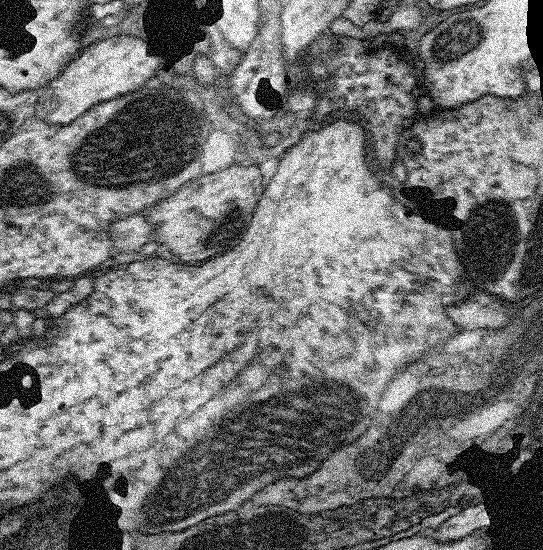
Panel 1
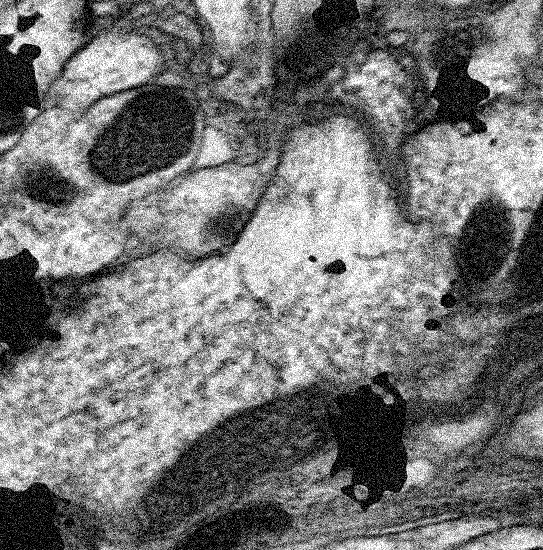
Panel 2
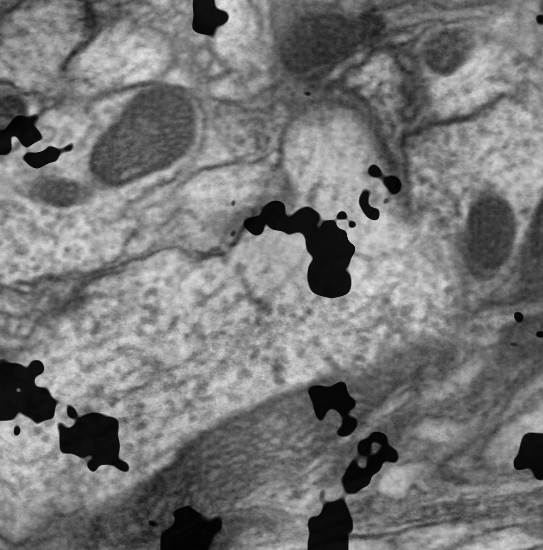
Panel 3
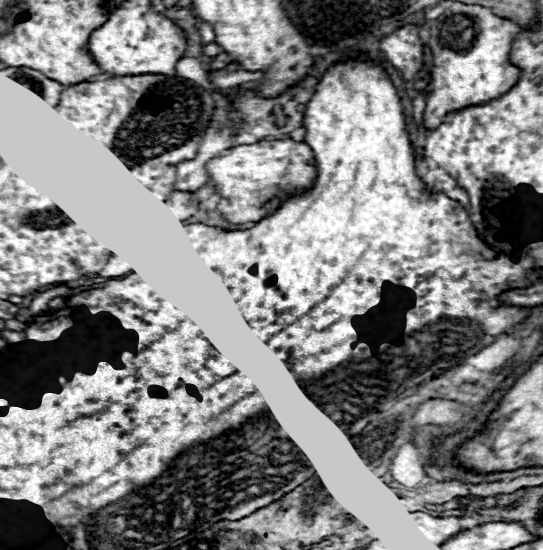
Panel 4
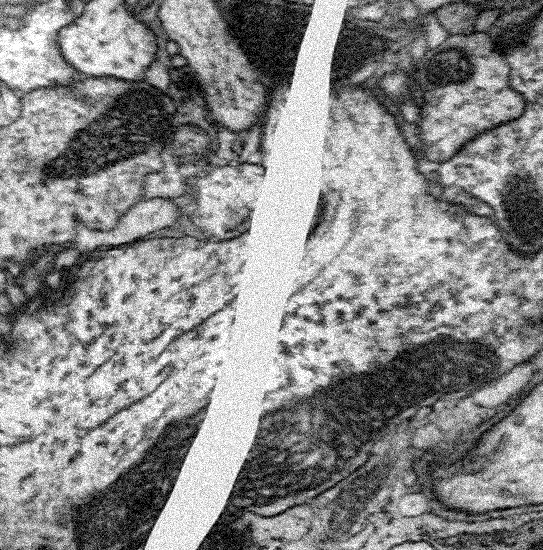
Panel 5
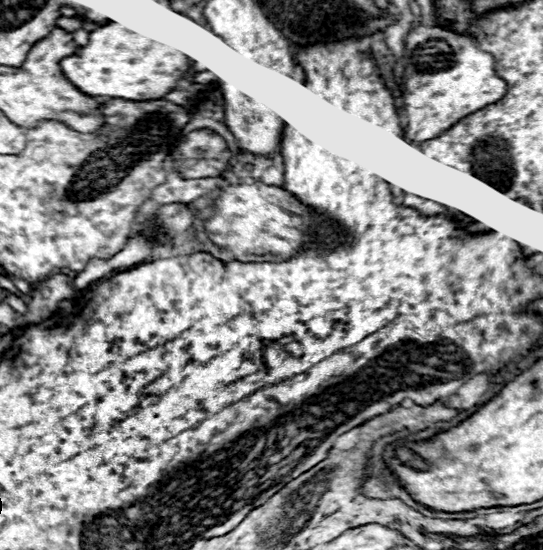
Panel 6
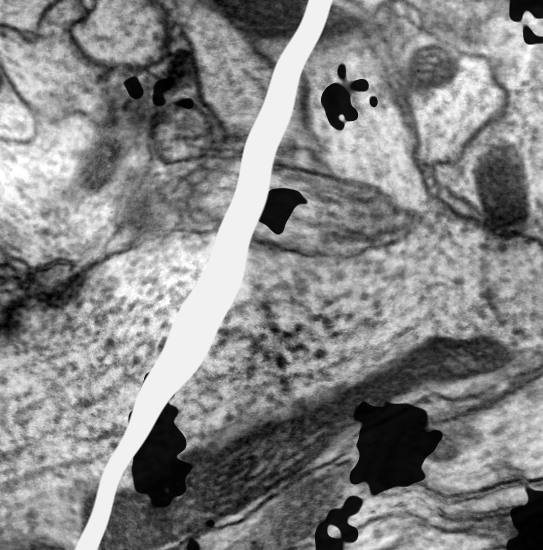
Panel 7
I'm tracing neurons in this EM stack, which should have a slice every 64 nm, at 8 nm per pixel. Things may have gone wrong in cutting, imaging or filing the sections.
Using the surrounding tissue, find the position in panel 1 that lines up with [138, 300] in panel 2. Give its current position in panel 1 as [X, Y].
[139, 296]

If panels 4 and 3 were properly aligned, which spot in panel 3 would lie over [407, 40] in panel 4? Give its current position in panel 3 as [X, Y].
[382, 64]

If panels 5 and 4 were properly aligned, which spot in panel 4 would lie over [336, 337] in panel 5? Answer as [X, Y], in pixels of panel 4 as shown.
[333, 325]

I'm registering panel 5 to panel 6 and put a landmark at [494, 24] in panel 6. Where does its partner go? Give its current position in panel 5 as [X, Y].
[504, 32]

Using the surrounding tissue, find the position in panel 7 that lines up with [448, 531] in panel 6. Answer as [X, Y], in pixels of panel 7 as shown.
[468, 509]

